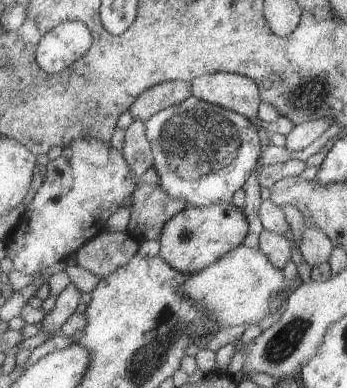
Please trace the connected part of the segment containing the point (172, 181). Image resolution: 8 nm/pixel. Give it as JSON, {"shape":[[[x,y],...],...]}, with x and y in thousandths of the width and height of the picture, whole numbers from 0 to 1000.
{"shape":[[[559,245],[464,284],[418,320],[467,490],[496,510],[536,515],[548,531],[669,523],[674,500],[715,469],[752,415],[755,371],[738,317]]]}

